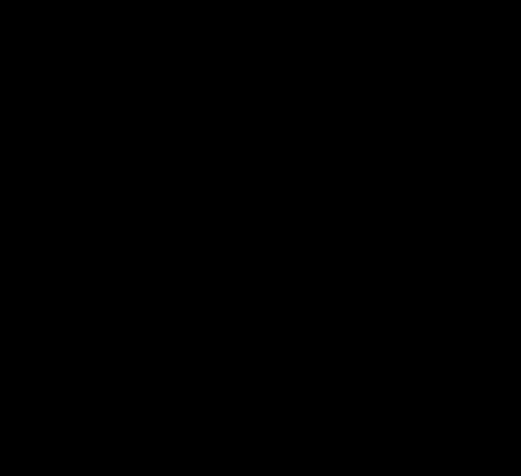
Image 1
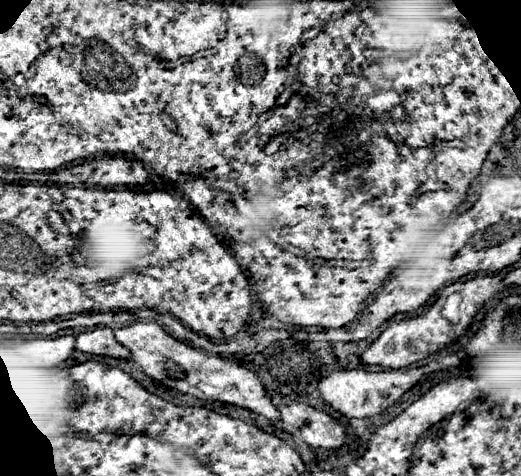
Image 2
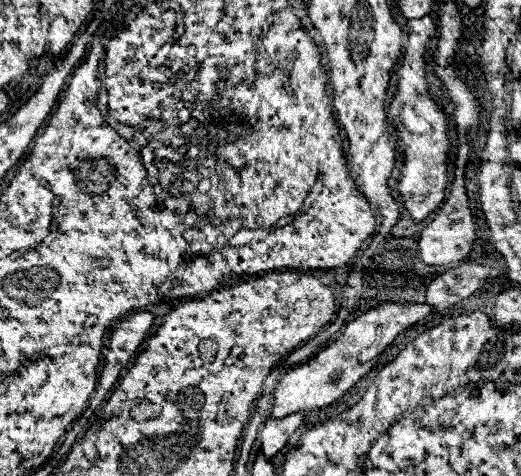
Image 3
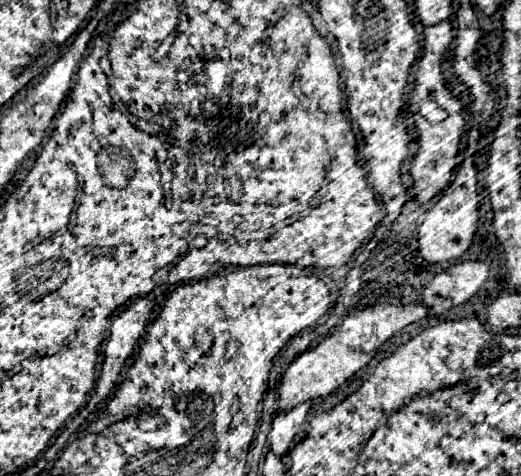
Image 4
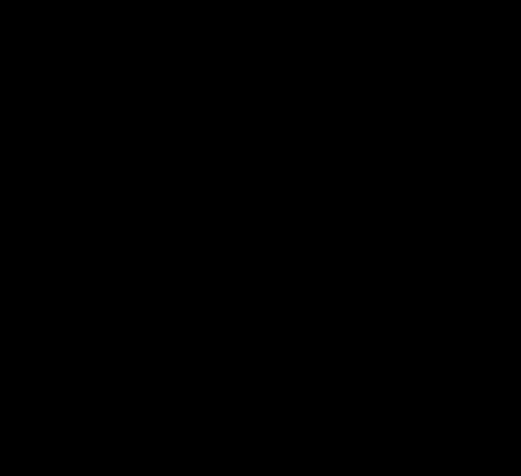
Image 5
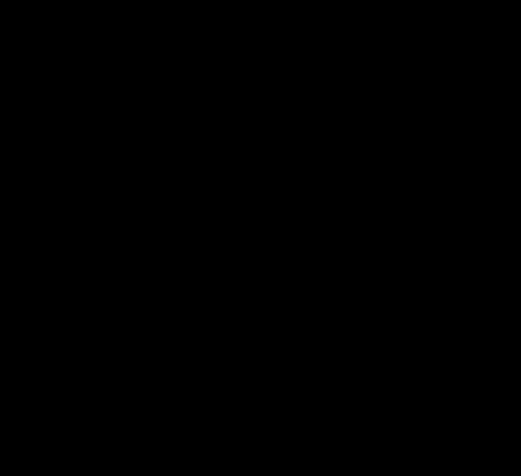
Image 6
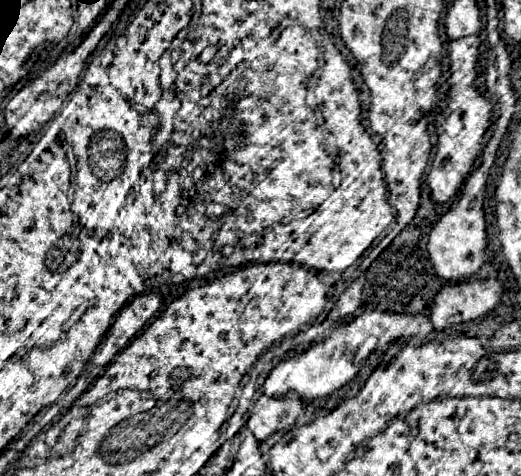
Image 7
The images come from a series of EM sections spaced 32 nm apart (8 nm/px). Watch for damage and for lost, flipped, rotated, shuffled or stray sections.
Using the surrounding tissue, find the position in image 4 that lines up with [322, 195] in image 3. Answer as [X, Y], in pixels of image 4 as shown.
[327, 194]

